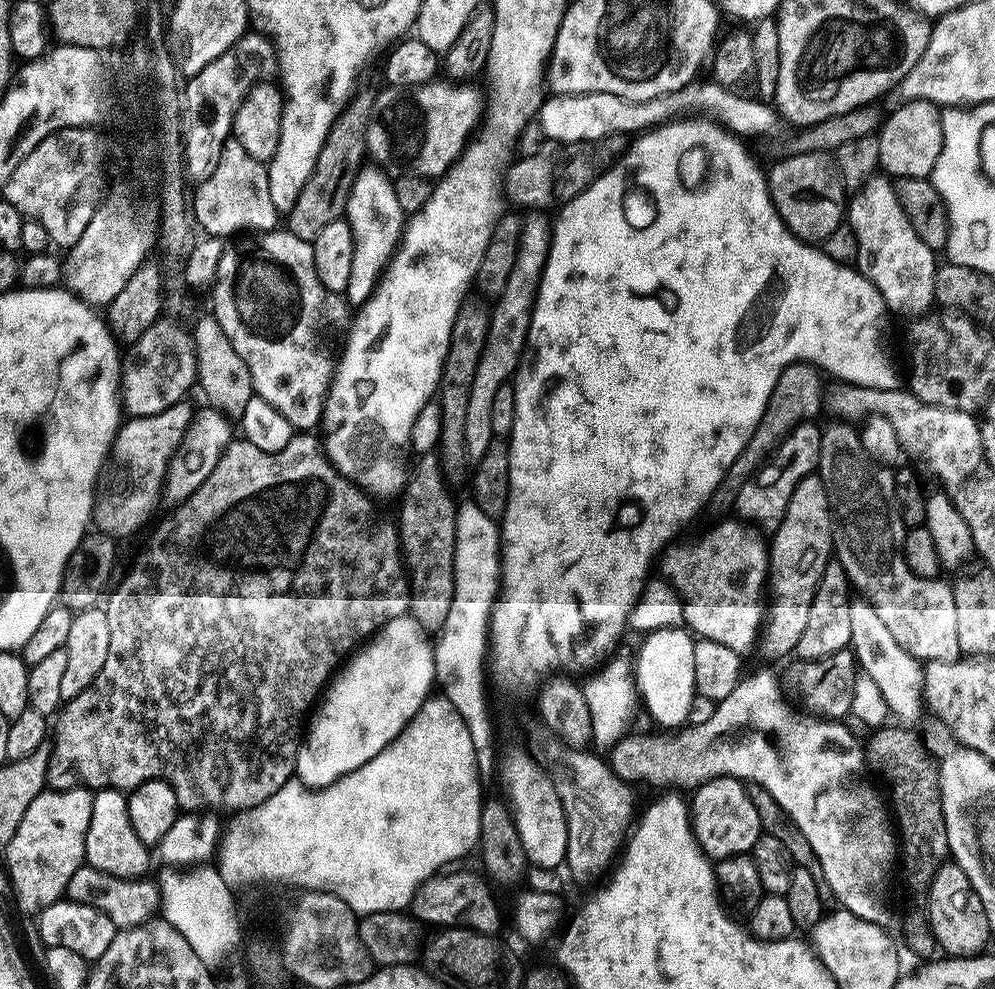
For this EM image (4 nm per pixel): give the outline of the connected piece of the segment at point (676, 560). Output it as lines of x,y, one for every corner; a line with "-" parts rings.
724,518
717,524
720,525
698,544
689,548
669,547
658,568
664,571
663,579
682,597
687,627
699,639
722,642
722,646
742,654
755,638
757,641
762,624
760,590
763,586
765,589
770,574
770,552
760,546
739,519

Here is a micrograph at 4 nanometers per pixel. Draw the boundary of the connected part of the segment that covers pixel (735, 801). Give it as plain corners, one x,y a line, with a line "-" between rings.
735,776
708,779
690,796
690,829
697,847
705,856
719,862
728,856
751,853
762,835
760,815
750,802
747,787

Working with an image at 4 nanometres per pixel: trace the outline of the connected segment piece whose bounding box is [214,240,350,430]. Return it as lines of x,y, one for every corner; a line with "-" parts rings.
309,241
300,243
300,256
292,260
292,268
296,268
296,276
300,276
300,284
304,284
304,316
300,316
300,328
296,328
296,332
292,332
284,344
264,344
264,340
252,340
252,336
240,328
240,320
236,320
236,302
217,307
220,309
215,309
214,315
234,350
238,350
242,362
246,362
253,393
279,409
293,429
312,430
321,421
324,398
334,371
332,327
343,329
349,323
350,308
341,293
322,290
322,286
318,286
318,274
314,274
314,254

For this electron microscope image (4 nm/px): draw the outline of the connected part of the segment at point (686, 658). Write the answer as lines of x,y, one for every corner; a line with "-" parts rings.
683,627
660,628
649,631
643,638
644,645
636,656
634,663
635,686
642,697
642,704
648,707
648,712
660,724
665,724
665,729
676,730
688,724
689,704
696,695
696,683
694,682
694,640

